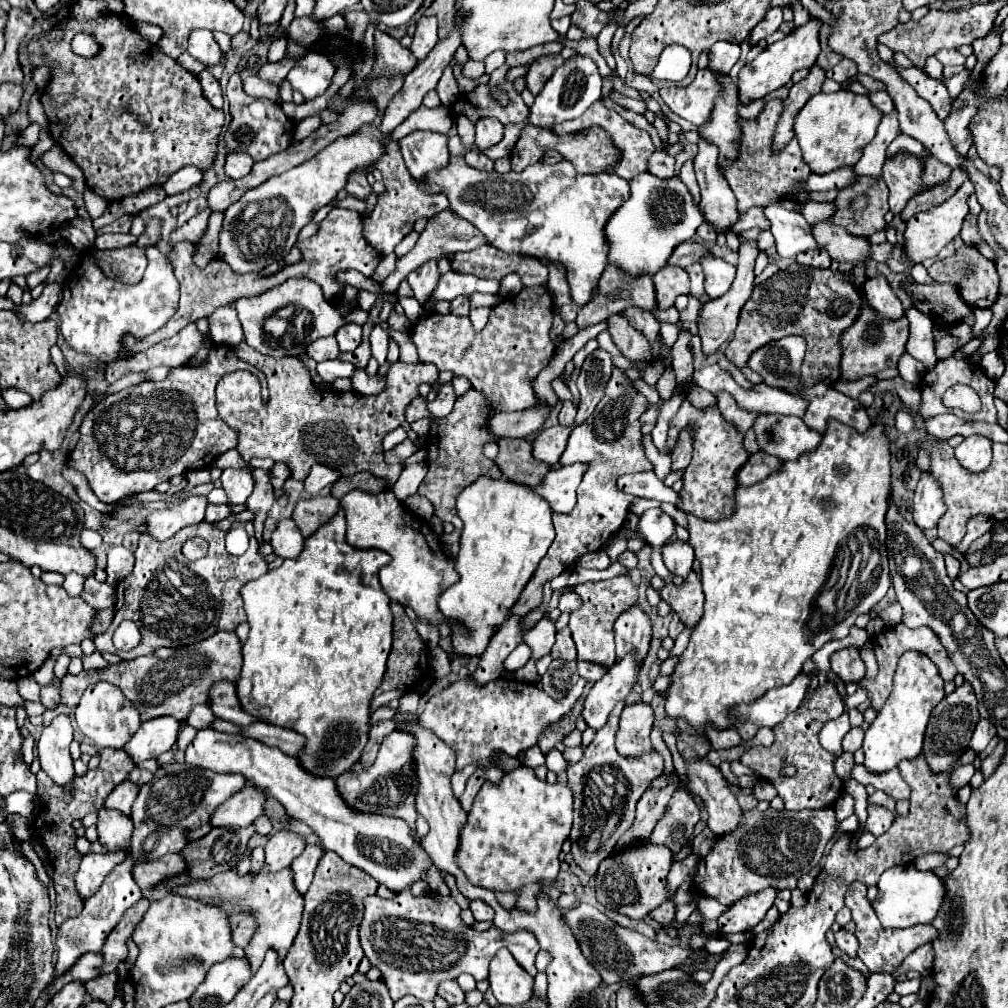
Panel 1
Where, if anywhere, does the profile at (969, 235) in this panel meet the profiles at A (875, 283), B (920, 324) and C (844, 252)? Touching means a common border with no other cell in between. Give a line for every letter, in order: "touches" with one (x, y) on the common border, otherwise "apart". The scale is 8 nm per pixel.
A: apart
B: apart
C: apart

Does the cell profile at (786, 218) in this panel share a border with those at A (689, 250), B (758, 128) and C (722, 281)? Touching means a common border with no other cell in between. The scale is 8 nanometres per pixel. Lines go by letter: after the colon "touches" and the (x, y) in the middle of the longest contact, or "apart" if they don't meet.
A: apart
B: touches (763, 212)
C: apart

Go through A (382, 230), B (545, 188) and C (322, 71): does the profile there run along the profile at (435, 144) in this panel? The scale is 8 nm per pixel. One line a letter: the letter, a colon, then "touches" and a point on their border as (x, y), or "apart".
A: touches (404, 163)
B: touches (436, 169)
C: apart

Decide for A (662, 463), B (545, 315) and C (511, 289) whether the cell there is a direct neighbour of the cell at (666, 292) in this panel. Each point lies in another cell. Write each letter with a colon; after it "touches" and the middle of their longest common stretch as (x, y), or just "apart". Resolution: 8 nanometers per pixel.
A: apart
B: apart
C: apart

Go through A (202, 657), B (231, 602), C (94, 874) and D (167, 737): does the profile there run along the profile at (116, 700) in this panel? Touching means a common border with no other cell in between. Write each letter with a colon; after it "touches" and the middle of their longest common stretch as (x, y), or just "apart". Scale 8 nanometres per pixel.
A: touches (118, 689)
B: apart
C: apart
D: touches (132, 735)

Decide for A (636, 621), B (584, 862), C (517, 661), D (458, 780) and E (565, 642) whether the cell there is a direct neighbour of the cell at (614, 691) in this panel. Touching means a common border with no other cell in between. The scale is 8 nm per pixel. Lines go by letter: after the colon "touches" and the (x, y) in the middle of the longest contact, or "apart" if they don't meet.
A: touches (635, 658)
B: touches (609, 713)
C: apart
D: apart
E: apart

